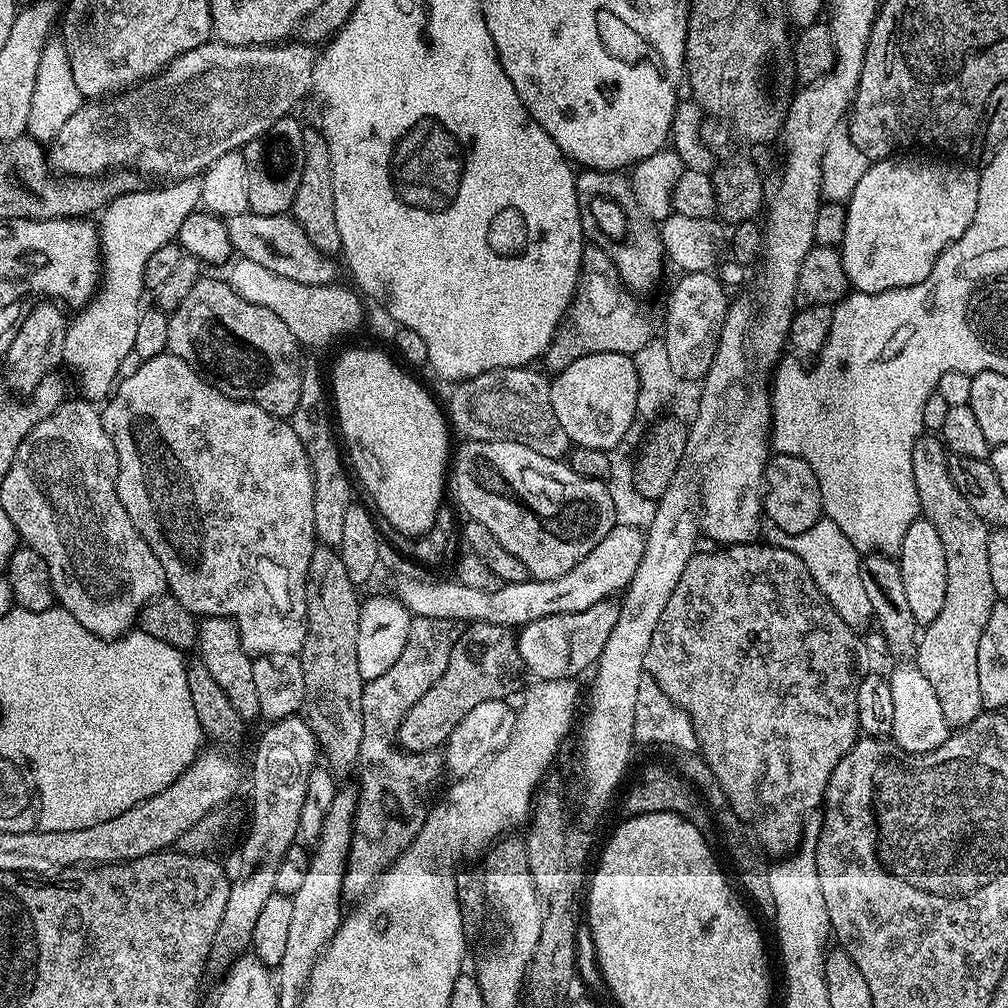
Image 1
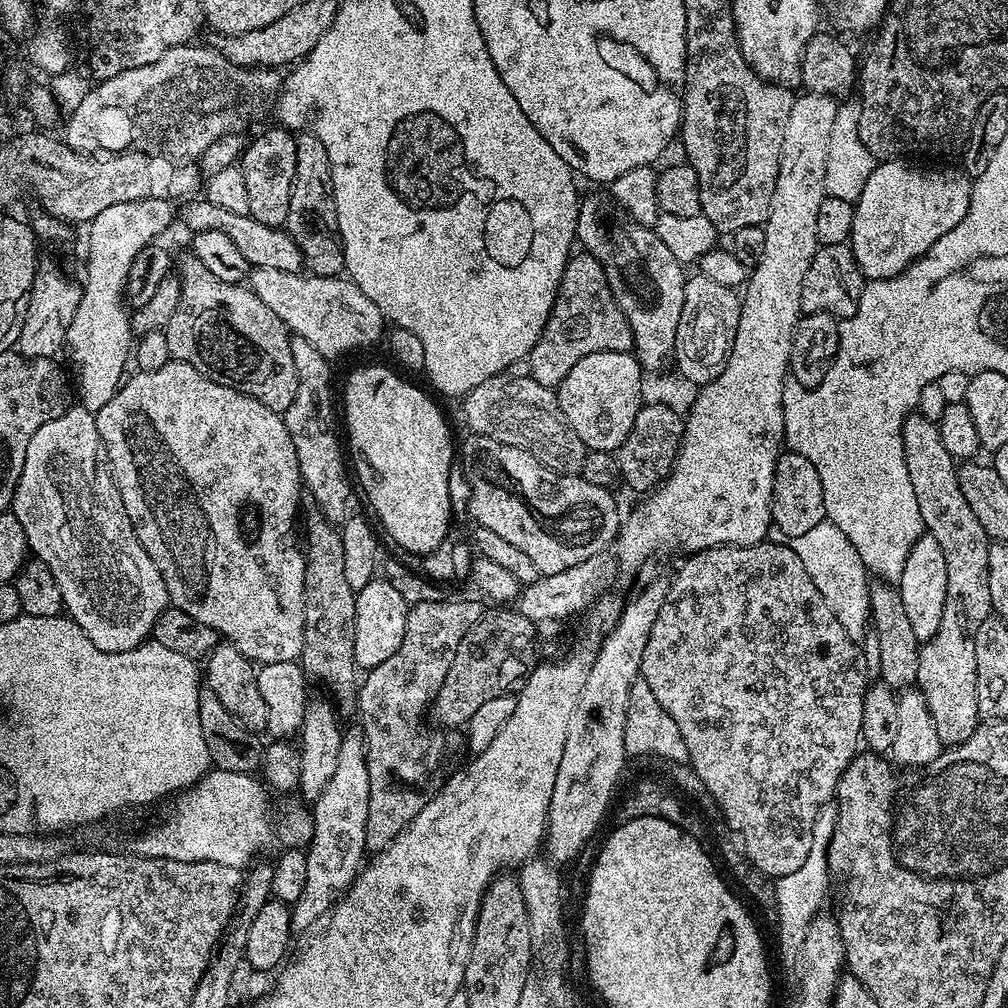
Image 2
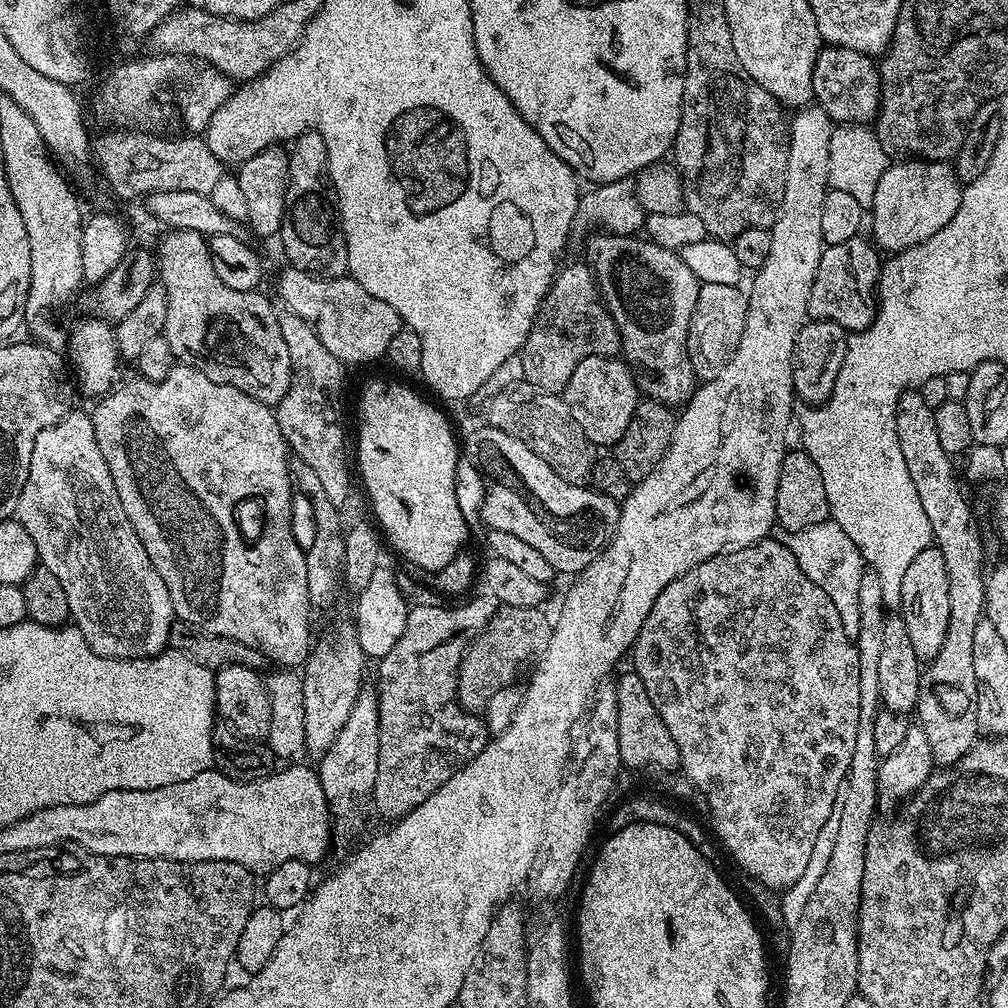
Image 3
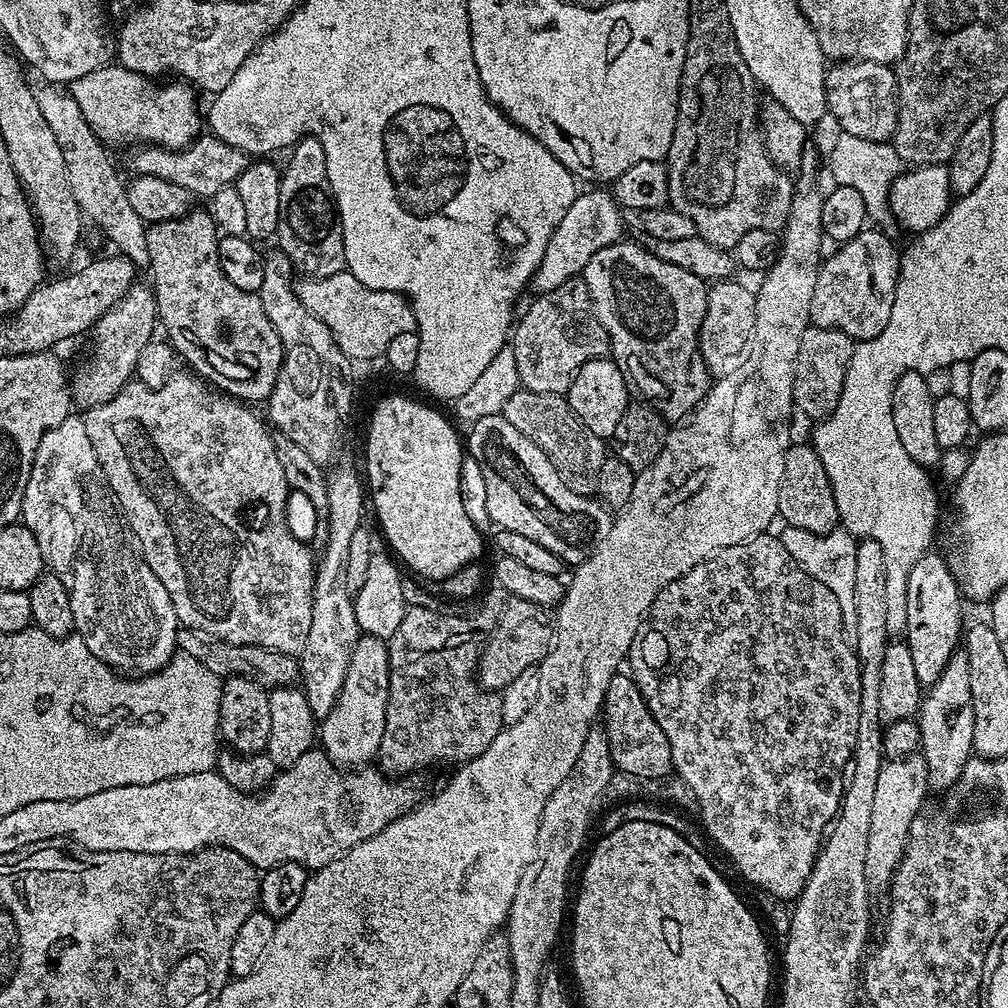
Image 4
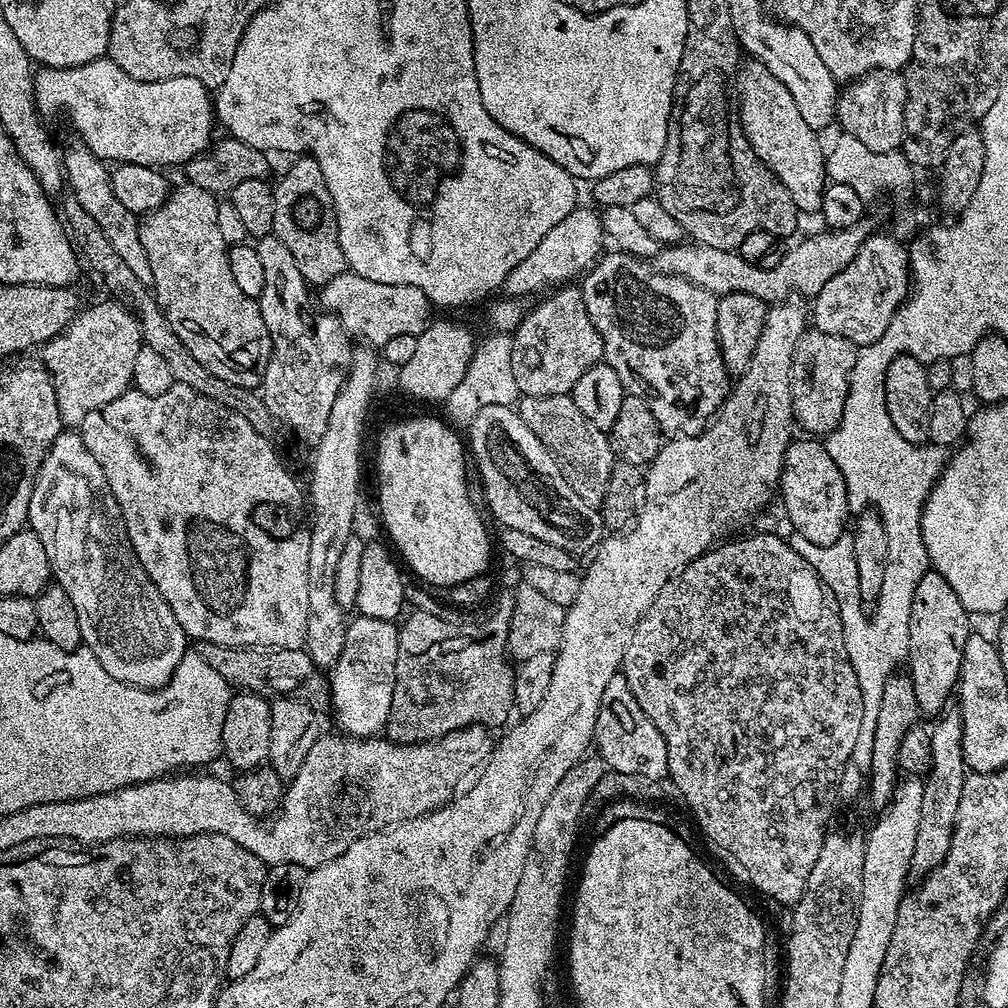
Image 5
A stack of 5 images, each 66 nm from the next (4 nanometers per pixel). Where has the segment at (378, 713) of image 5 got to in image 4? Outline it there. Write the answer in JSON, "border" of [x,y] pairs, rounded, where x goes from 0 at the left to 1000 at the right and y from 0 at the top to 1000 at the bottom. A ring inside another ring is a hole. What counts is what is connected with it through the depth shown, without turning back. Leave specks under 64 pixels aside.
{"border":[[[358,630],[347,649],[347,661],[343,661],[343,673],[335,688],[329,707],[320,711],[315,718],[315,738],[324,747],[330,758],[338,764],[350,760],[361,760],[374,753],[379,736],[379,724],[383,724],[383,696],[387,685],[387,657],[385,640],[373,631]]]}

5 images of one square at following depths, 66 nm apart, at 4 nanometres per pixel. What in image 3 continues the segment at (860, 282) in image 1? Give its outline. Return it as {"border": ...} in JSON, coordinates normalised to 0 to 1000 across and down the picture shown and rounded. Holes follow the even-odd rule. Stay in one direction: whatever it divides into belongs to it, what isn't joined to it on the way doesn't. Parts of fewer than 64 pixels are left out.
{"border":[[[908,157],[882,162],[881,168],[868,176],[863,190],[863,226],[865,222],[864,237],[868,245],[878,251],[892,252],[917,242],[931,232],[935,224],[947,219],[953,189],[952,178],[943,162]]]}

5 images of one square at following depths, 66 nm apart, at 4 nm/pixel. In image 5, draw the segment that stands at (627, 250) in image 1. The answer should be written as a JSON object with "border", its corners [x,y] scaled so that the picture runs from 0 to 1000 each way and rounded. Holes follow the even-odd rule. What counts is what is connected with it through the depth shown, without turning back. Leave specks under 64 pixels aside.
{"border":[[[614,248],[606,249],[607,250],[600,249],[598,253],[578,271],[577,279],[579,278],[579,282],[576,281],[574,283],[577,296],[581,300],[581,312],[585,312],[585,319],[589,319],[589,327],[593,327],[593,331],[597,335],[597,347],[599,348],[598,360],[604,361],[609,367],[609,371],[613,371],[613,375],[617,379],[620,390],[635,393],[643,400],[645,403],[645,411],[649,411],[649,415],[653,419],[656,430],[666,431],[668,434],[690,433],[697,425],[702,424],[706,414],[709,413],[715,403],[717,403],[718,396],[722,394],[724,388],[724,370],[714,350],[714,340],[712,339],[712,331],[710,330],[712,295],[704,288],[700,288],[681,276],[673,276],[672,274],[661,272],[660,270],[653,270],[646,261],[640,260],[638,257],[631,254],[626,254],[625,251],[616,250]]]}

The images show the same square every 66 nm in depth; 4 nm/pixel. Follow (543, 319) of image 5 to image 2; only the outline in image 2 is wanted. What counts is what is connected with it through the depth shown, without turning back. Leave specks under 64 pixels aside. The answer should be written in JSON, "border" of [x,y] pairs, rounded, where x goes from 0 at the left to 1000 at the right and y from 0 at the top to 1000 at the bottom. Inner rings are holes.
{"border":[[[578,248],[568,249],[558,272],[546,315],[542,315],[542,323],[523,353],[528,377],[551,387],[581,351],[627,349],[628,345],[625,319],[621,319],[617,308],[613,308],[613,300],[609,300],[609,292],[605,292],[597,260]]]}

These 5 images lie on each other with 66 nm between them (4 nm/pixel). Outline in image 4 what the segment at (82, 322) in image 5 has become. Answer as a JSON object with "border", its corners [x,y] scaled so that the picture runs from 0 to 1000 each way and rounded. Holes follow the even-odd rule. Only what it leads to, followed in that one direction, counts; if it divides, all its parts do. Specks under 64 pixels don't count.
{"border":[[[132,284],[131,287],[89,326],[91,354],[69,373],[71,395],[80,406],[86,407],[109,399],[132,376],[137,354],[157,329],[155,291],[150,285]]]}

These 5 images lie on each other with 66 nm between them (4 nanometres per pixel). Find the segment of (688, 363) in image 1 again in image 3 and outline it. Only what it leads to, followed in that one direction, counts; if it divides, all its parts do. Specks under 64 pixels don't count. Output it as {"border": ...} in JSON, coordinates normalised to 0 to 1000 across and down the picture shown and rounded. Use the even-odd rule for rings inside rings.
{"border":[[[694,283],[692,300],[688,300],[688,312],[685,315],[683,328],[683,354],[691,378],[712,375],[716,363],[720,363],[720,359],[724,359],[724,355],[732,347],[732,339],[736,335],[736,327],[742,314],[742,295],[734,289],[728,283]]]}

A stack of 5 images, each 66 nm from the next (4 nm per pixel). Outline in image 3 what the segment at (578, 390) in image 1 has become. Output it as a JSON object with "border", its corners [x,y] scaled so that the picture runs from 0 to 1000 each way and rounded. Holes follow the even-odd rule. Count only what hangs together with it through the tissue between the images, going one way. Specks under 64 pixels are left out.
{"border":[[[586,353],[577,355],[565,371],[565,379],[561,383],[558,396],[565,407],[569,419],[577,423],[577,431],[585,435],[592,442],[609,442],[621,431],[625,415],[637,396],[637,390],[631,380],[631,374],[618,356],[609,353]]]}

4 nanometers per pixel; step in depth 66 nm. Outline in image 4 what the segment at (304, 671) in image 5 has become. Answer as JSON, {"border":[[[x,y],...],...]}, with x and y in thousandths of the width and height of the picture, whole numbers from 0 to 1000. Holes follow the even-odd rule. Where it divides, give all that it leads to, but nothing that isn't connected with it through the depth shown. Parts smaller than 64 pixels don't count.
{"border":[[[180,622],[175,628],[175,642],[178,646],[188,649],[188,653],[196,653],[196,657],[200,657],[204,665],[219,673],[228,671],[248,673],[267,685],[278,680],[293,680],[299,674],[298,660],[294,651],[269,647],[267,643],[255,639],[233,639],[223,635],[212,635],[203,631],[201,627]]]}

